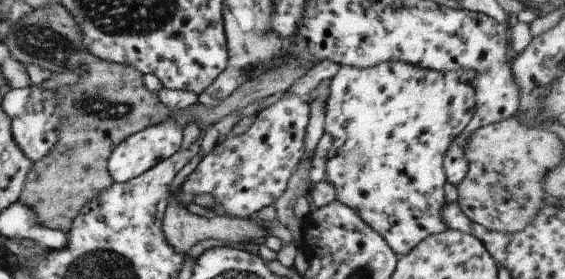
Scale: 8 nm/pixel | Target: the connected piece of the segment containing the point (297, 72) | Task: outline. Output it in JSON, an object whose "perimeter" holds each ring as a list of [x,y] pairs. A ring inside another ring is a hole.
{"perimeter":[[[294,55],[287,58],[286,66],[266,69],[242,84],[231,96],[216,107],[206,107],[196,102],[185,110],[168,108],[159,100],[156,92],[146,89],[143,75],[131,65],[102,61],[88,64],[80,73],[80,82],[54,89],[56,108],[60,110],[60,136],[56,146],[34,163],[26,174],[26,182],[17,204],[30,206],[44,228],[68,232],[74,218],[80,214],[86,202],[97,198],[111,188],[114,180],[108,169],[112,152],[124,140],[147,127],[176,121],[186,127],[194,121],[200,130],[208,130],[232,112],[244,109],[256,100],[266,99],[276,92],[286,93],[292,84],[307,74],[301,60]]]}

